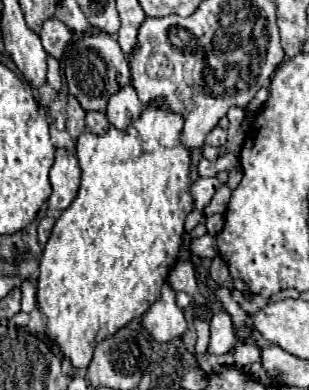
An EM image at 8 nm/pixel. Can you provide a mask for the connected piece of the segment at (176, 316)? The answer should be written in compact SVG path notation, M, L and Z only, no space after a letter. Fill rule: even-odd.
M164 282L162 298L144 314L142 324L158 342L168 342L186 332L186 318L176 306L176 292L170 282Z

